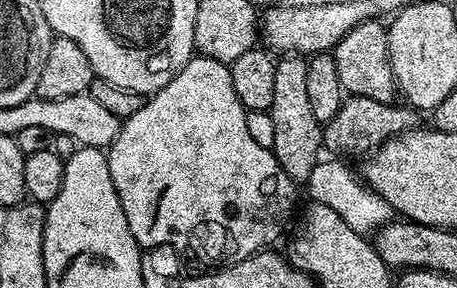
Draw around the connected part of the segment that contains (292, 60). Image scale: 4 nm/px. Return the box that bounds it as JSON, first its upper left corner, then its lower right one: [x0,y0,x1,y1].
[269,54,323,182]

